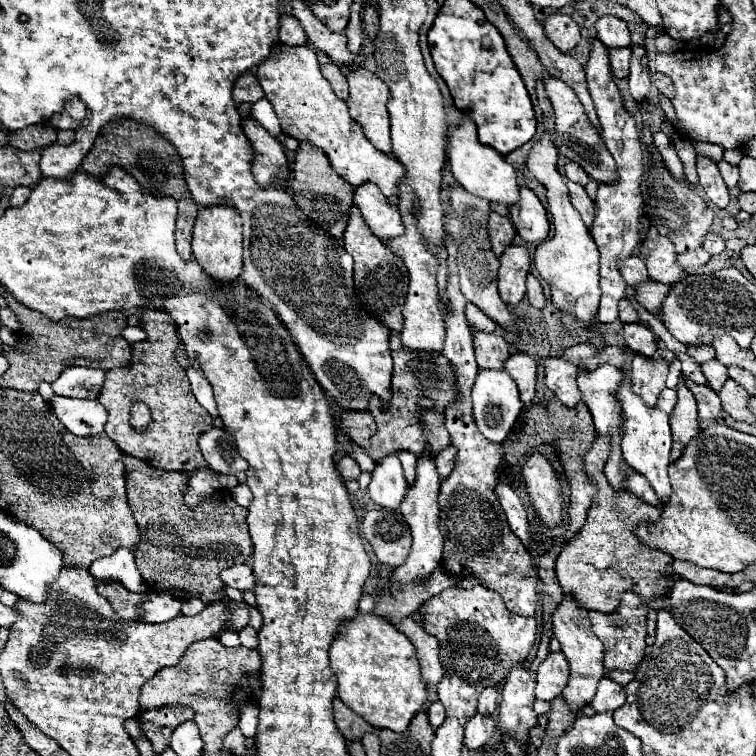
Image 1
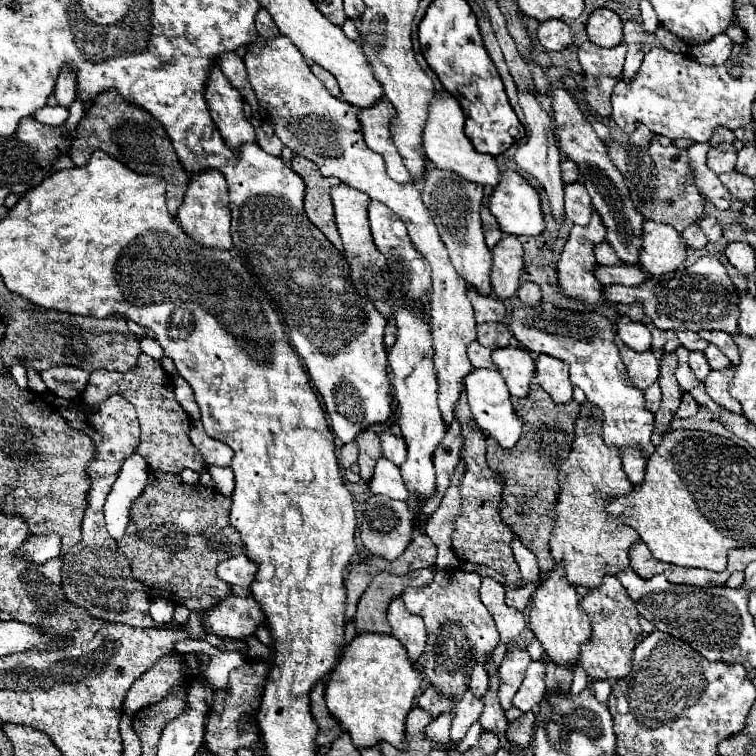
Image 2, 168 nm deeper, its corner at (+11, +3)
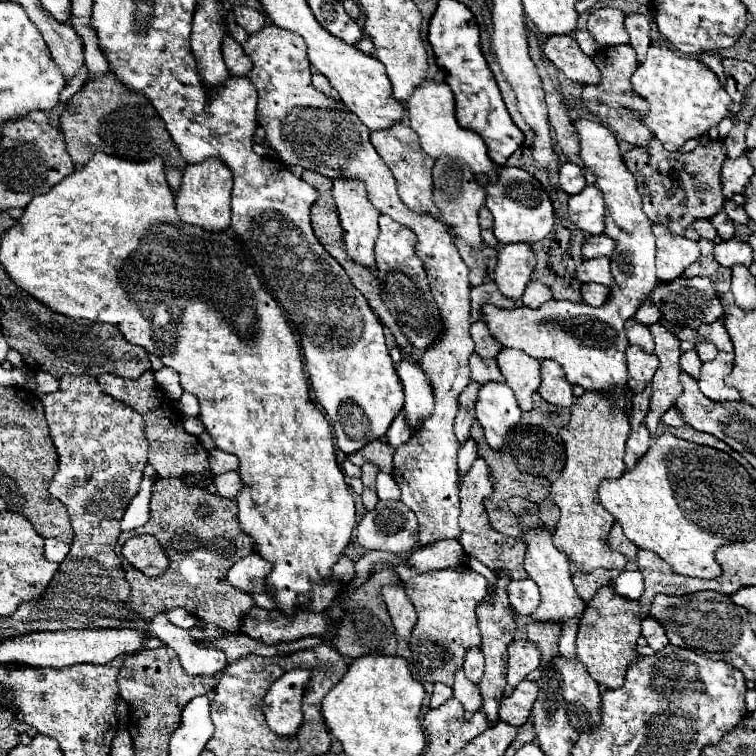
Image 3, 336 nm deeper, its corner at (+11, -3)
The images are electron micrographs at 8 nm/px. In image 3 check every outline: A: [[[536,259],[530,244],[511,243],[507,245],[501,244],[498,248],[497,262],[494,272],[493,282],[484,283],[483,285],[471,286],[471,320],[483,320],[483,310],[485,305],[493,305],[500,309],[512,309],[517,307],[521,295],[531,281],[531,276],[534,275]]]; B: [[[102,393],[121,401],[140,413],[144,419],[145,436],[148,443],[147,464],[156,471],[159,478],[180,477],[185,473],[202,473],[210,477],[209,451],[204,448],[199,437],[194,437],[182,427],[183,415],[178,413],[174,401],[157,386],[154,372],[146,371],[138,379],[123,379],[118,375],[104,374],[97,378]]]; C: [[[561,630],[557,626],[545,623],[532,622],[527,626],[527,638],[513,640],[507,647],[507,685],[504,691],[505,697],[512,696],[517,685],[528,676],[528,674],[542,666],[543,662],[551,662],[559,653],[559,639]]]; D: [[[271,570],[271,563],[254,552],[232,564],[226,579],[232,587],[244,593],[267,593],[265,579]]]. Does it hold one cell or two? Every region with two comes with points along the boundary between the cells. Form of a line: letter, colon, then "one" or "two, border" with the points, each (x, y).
A: two, border (493, 281), (503, 294), (517, 301)
B: one
C: two, border (527, 637), (537, 647), (542, 662)
D: one

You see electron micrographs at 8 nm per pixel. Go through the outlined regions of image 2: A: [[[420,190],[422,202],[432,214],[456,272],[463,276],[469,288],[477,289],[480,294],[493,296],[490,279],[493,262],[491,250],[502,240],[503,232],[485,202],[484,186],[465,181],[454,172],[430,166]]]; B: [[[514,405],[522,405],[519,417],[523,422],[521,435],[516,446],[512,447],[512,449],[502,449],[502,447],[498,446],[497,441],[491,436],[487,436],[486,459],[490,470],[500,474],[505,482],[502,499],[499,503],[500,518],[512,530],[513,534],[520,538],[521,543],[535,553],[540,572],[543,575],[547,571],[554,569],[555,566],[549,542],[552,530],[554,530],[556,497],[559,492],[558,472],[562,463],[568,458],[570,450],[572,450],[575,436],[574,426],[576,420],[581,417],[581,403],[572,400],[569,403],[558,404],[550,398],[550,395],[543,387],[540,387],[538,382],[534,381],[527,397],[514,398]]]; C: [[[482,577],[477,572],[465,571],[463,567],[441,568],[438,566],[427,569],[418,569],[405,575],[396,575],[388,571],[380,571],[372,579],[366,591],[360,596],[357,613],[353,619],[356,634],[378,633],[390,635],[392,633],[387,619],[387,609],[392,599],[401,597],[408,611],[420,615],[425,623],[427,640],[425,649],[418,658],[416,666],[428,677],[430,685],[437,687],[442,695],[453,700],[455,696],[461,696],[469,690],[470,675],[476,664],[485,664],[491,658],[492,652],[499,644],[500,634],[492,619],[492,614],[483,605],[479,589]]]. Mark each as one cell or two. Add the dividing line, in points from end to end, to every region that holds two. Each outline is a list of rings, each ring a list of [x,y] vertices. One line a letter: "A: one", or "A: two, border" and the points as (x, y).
A: two, border (484, 201), (479, 208), (480, 220), (484, 242), (491, 249)
B: one
C: two, border (434, 567), (430, 582), (421, 587), (408, 586), (401, 596)

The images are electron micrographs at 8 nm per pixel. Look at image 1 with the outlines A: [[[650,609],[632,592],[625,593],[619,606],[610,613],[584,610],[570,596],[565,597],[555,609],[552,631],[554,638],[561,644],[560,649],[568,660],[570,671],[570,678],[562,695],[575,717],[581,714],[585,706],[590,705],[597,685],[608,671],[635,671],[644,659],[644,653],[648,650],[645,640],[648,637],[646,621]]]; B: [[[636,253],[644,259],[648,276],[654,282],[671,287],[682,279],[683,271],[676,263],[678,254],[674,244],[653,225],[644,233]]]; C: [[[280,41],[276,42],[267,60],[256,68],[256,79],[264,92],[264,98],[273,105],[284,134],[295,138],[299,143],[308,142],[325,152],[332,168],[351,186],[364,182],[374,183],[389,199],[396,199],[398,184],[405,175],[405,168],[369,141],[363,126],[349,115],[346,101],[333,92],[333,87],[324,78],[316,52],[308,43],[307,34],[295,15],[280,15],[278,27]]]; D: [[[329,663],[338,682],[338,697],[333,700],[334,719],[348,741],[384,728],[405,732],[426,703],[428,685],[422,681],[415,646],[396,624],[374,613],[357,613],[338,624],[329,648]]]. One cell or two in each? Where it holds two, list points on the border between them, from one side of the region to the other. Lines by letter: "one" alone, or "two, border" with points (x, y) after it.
A: two, border (588, 611), (587, 614), (592, 631), (604, 648), (603, 664), (607, 671)
B: one
C: two, border (280, 41), (289, 45), (308, 44)
D: two, border (338, 696), (360, 717), (378, 728)

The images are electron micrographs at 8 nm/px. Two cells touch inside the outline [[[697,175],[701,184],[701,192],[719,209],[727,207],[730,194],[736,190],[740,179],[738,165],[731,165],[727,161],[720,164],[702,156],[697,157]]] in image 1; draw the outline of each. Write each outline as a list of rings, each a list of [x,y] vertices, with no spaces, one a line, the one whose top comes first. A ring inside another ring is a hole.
[[[697,157],[697,175],[701,184],[701,192],[719,209],[727,207],[732,190],[721,179],[717,163],[709,158]]]
[[[720,161],[720,164],[718,164],[718,169],[721,179],[723,179],[727,185],[727,189],[735,191],[738,180],[740,179],[738,165],[731,165],[731,163],[727,163],[727,161]]]

